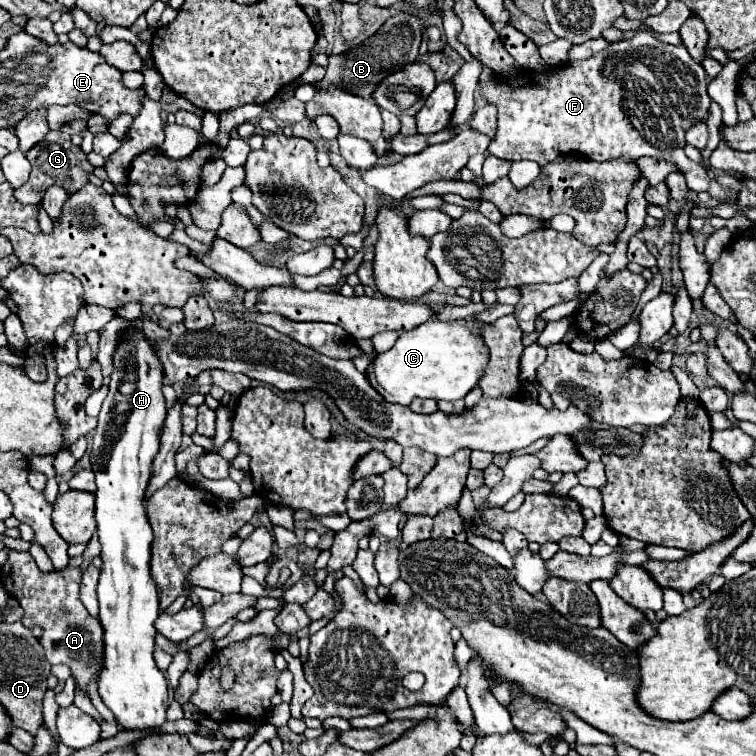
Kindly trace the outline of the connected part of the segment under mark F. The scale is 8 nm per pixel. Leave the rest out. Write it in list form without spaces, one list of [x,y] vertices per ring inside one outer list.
[[[641,31],[629,41],[609,43],[609,47],[605,47],[601,53],[585,61],[571,61],[547,73],[521,71],[521,75],[513,77],[511,81],[495,79],[491,85],[481,85],[481,95],[487,103],[497,105],[499,109],[499,127],[489,145],[491,155],[499,159],[531,159],[539,165],[547,165],[569,153],[581,153],[591,161],[633,161],[647,155],[675,163],[685,175],[687,185],[697,193],[707,191],[713,199],[725,203],[735,203],[737,199],[731,189],[711,181],[705,169],[685,155],[685,133],[693,123],[707,121],[711,97],[707,95],[707,73],[703,65],[697,63],[683,45],[667,45],[655,39],[651,33]]]

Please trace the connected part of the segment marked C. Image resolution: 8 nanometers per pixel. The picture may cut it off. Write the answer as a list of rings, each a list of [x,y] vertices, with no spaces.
[[[431,319],[411,331],[403,331],[389,351],[377,355],[373,363],[375,377],[369,375],[369,381],[383,399],[405,407],[415,397],[435,401],[463,399],[483,377],[491,359],[483,339],[485,327],[487,323],[479,319],[457,319],[449,323]]]

